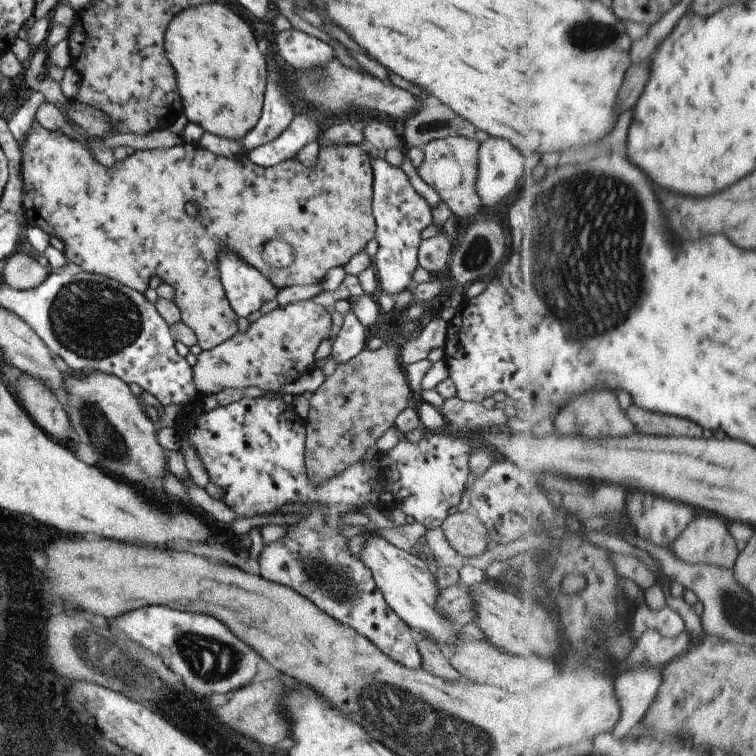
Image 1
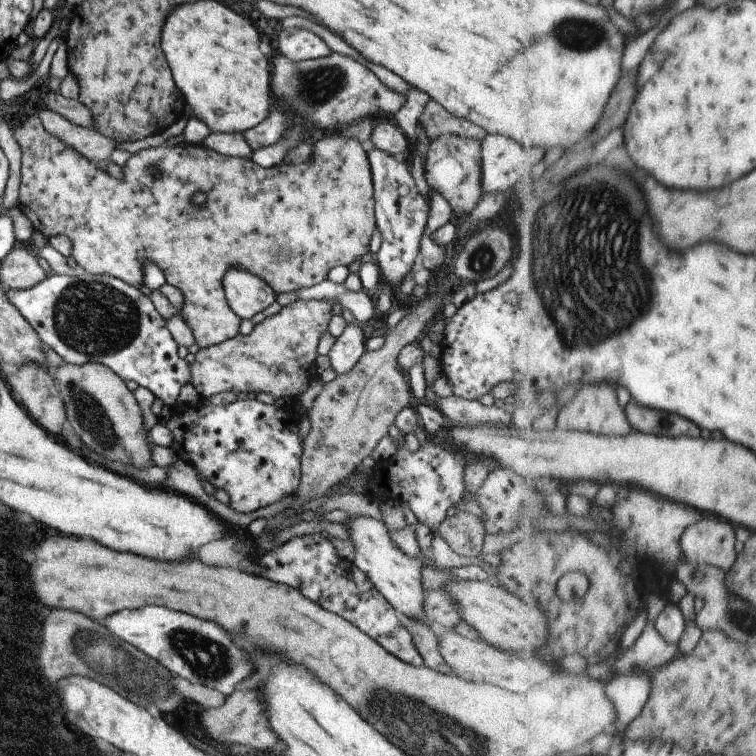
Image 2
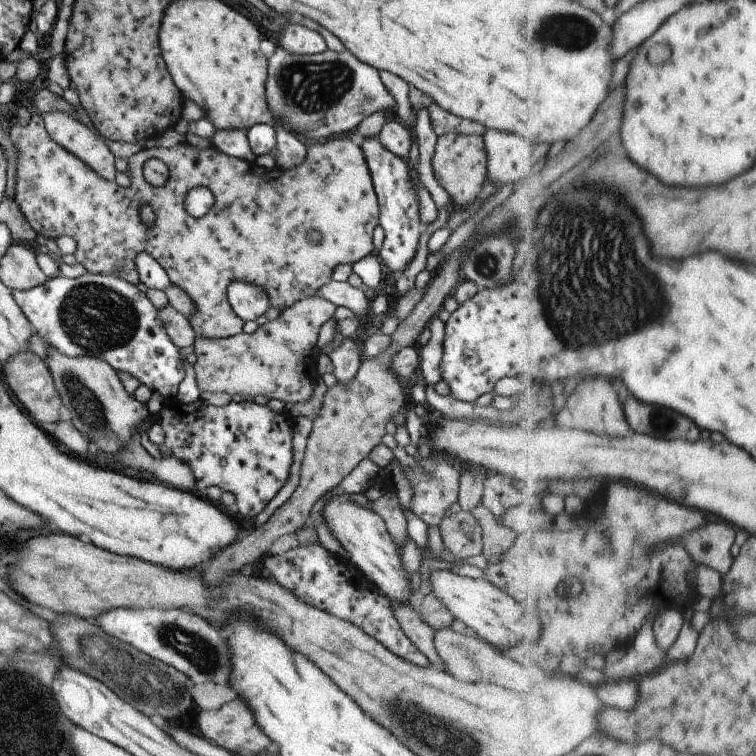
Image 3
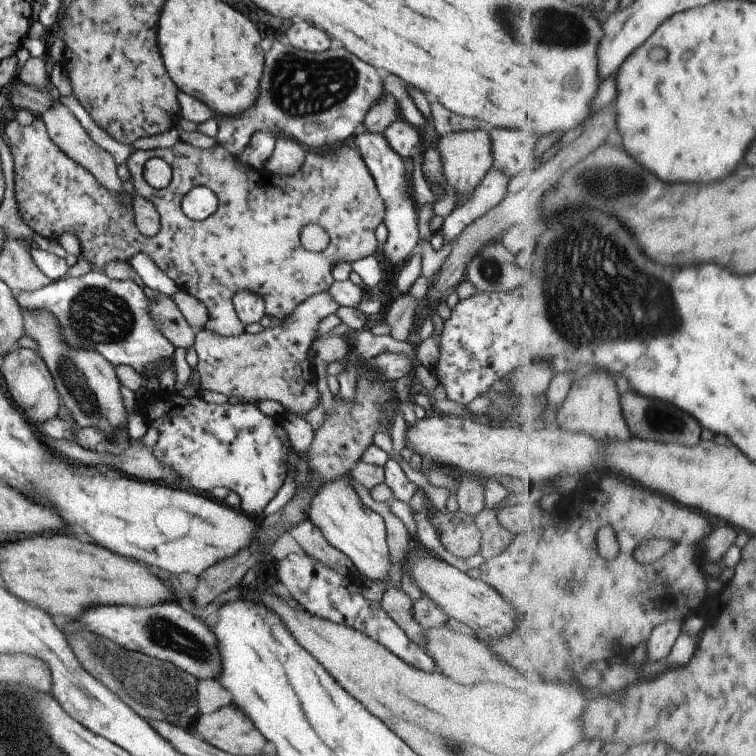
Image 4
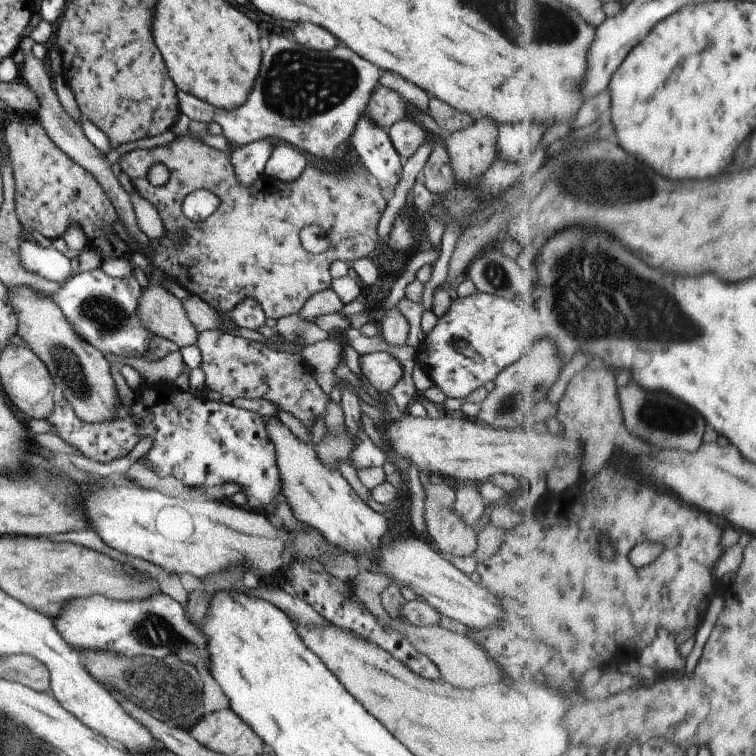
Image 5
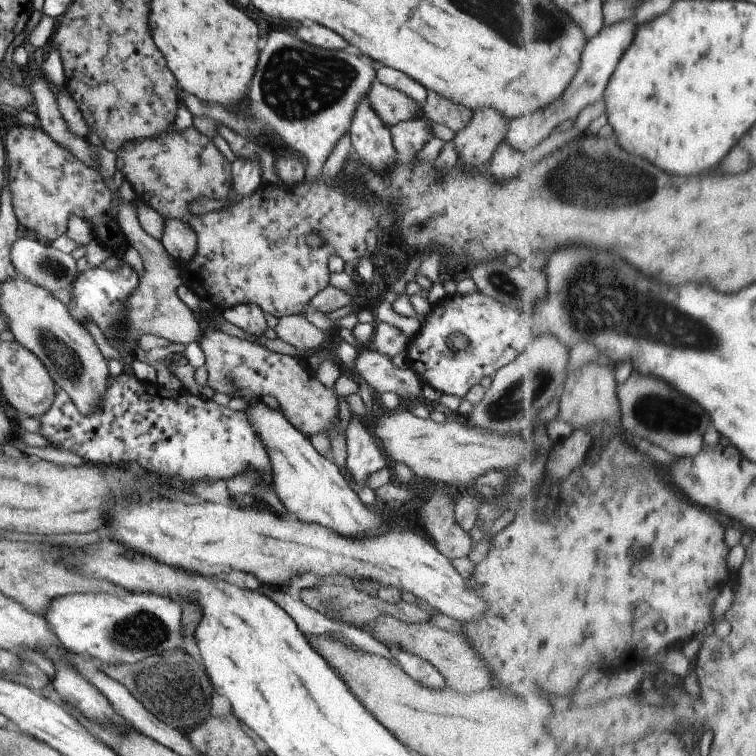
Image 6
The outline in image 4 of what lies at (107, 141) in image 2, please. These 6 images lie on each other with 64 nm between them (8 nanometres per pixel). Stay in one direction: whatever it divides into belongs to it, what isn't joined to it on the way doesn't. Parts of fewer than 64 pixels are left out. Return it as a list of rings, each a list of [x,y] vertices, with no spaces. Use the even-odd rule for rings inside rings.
[[[54,98],[54,102],[50,102],[52,108],[45,110],[40,117],[44,121],[48,136],[52,139],[52,142],[59,147],[64,154],[68,155],[68,158],[74,160],[84,167],[86,170],[90,171],[90,174],[94,175],[94,178],[98,182],[102,183],[102,186],[114,194],[124,194],[124,187],[122,182],[116,174],[117,164],[115,158],[112,154],[108,153],[106,150],[102,149],[92,138],[87,135],[86,130],[80,125],[80,122],[74,114],[66,107],[62,102],[59,102]]]

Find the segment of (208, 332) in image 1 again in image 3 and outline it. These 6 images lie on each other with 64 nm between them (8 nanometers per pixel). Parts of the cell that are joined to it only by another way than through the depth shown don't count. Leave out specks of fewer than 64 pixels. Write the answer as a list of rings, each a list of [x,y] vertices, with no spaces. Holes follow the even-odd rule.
[[[33,115],[32,120],[30,120],[30,123],[25,127],[20,125],[20,123],[12,125],[8,134],[10,135],[12,144],[14,144],[14,148],[18,150],[14,200],[18,203],[24,218],[26,218],[32,229],[38,234],[39,239],[44,243],[50,243],[62,235],[71,236],[76,240],[77,244],[75,258],[77,262],[80,262],[80,264],[86,268],[88,273],[114,274],[114,276],[123,278],[134,285],[138,285],[141,282],[140,277],[138,276],[138,270],[136,270],[136,256],[142,252],[150,254],[150,256],[152,256],[152,258],[164,268],[166,274],[168,274],[170,278],[170,282],[177,285],[180,290],[184,290],[184,292],[192,298],[192,302],[194,302],[194,306],[196,306],[196,312],[192,312],[190,318],[187,319],[190,322],[190,326],[194,329],[194,332],[196,332],[197,335],[200,334],[200,336],[206,338],[228,338],[243,332],[242,326],[244,322],[234,310],[232,310],[232,307],[228,302],[227,288],[230,286],[230,282],[234,282],[234,280],[236,280],[236,282],[246,280],[246,282],[250,282],[250,284],[260,286],[260,288],[268,294],[270,308],[273,307],[279,312],[284,312],[284,310],[288,310],[292,304],[296,304],[299,300],[313,297],[324,284],[328,284],[328,282],[332,281],[332,271],[336,266],[342,264],[353,265],[361,258],[376,253],[372,234],[374,234],[374,230],[379,224],[378,216],[380,216],[380,206],[374,190],[370,169],[367,166],[362,148],[360,148],[356,137],[351,136],[350,139],[348,136],[331,137],[326,142],[309,143],[307,158],[304,159],[304,162],[300,166],[292,168],[292,170],[284,170],[280,167],[267,169],[258,166],[254,160],[247,161],[228,156],[228,154],[220,152],[220,150],[214,146],[204,148],[203,150],[197,150],[187,142],[184,142],[182,146],[172,148],[152,147],[149,149],[142,149],[128,158],[129,165],[127,175],[130,178],[131,184],[125,188],[119,186],[116,181],[108,182],[108,180],[102,178],[102,176],[98,176],[96,171],[92,170],[92,168],[88,168],[80,158],[74,156],[74,154],[68,153],[67,150],[64,150],[64,148],[60,146],[60,144],[56,144],[56,142],[50,138],[41,115]],[[150,158],[158,158],[164,161],[164,164],[166,164],[168,170],[170,170],[170,178],[168,178],[166,186],[163,186],[162,188],[156,188],[156,186],[148,184],[142,176],[144,162],[150,160]],[[194,187],[210,188],[210,192],[214,194],[214,206],[212,206],[210,212],[208,212],[206,216],[202,216],[202,218],[194,218],[194,216],[190,216],[190,214],[186,212],[186,208],[184,208],[186,194],[188,194],[190,189]],[[144,204],[152,206],[152,210],[154,210],[154,214],[156,214],[156,222],[154,222],[154,226],[150,226],[150,228],[144,226],[144,222],[142,222],[138,216],[138,214],[140,214],[140,208],[142,208]],[[312,229],[320,234],[320,242],[316,242],[316,244],[313,244],[312,240],[310,240],[310,230]]]

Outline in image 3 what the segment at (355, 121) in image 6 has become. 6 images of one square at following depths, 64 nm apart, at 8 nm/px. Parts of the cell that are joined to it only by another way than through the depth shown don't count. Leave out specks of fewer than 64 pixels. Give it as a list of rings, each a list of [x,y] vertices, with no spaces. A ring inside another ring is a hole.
[[[377,137],[358,139],[358,143],[370,169],[380,206],[379,225],[385,232],[382,247],[376,251],[376,254],[384,267],[400,275],[412,262],[416,248],[420,244],[420,236],[424,232],[422,220],[420,220],[417,186],[414,186],[410,178],[406,161],[392,154],[388,148],[384,148]]]

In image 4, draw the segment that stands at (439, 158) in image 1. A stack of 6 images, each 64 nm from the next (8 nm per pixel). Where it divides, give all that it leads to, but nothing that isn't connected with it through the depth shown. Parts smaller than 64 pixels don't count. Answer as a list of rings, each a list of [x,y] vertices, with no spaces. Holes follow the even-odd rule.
[[[476,128],[476,130],[445,134],[438,140],[438,150],[440,150],[440,158],[442,158],[444,180],[448,182],[448,186],[452,186],[456,190],[460,201],[470,197],[470,194],[476,190],[476,186],[480,184],[480,180],[493,168],[492,142],[490,142],[488,131]]]

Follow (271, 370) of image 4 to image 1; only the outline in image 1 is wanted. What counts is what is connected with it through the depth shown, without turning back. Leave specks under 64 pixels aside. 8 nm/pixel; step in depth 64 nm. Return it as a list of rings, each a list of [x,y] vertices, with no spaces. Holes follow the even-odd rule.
[[[312,299],[279,306],[250,323],[250,328],[246,332],[238,331],[222,344],[198,354],[196,364],[192,366],[196,390],[201,396],[212,396],[226,388],[258,387],[264,392],[280,392],[282,386],[296,382],[306,372],[315,368],[314,354],[322,340],[331,338],[330,330],[332,330],[331,314],[325,306],[315,303]]]

